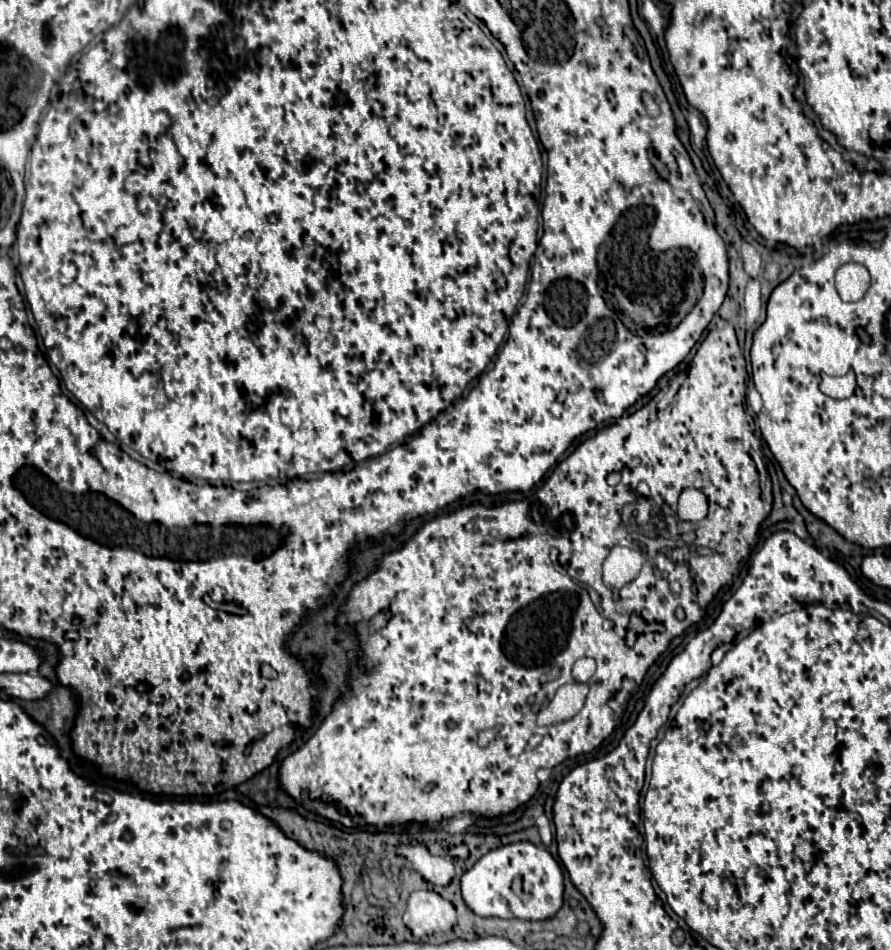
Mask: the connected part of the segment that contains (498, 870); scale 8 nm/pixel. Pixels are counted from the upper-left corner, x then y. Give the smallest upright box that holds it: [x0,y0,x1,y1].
[461,841,563,919]

